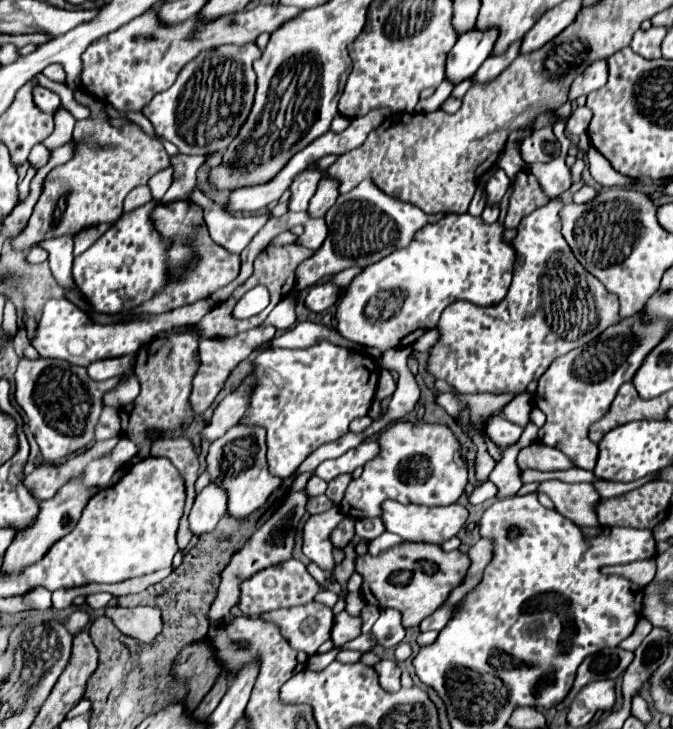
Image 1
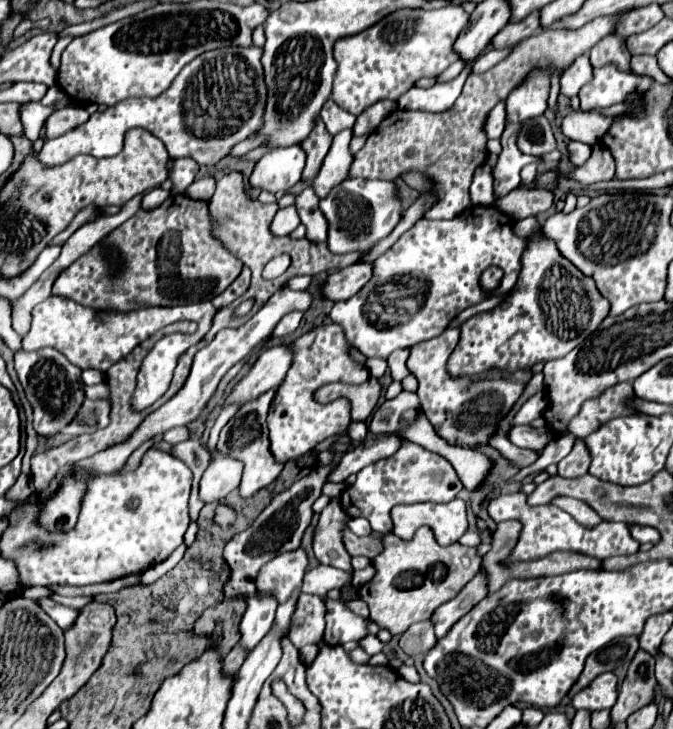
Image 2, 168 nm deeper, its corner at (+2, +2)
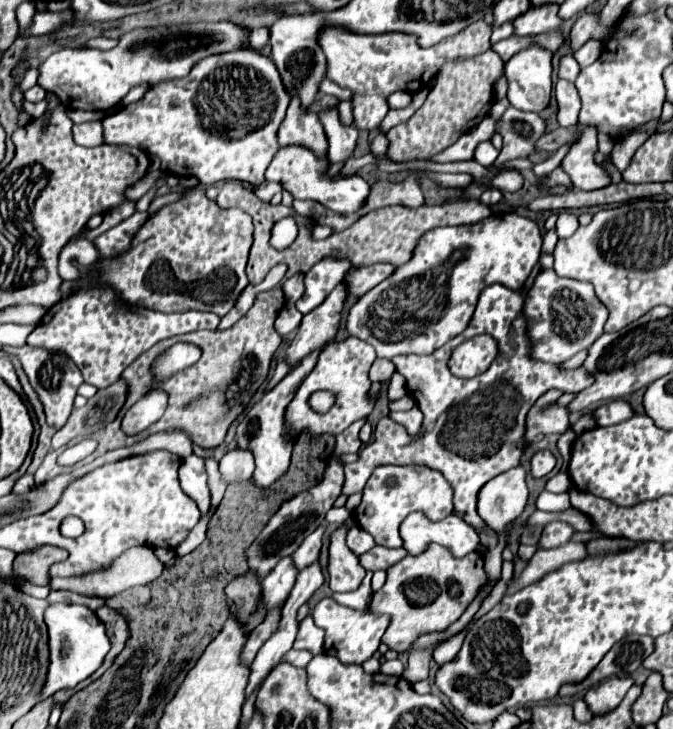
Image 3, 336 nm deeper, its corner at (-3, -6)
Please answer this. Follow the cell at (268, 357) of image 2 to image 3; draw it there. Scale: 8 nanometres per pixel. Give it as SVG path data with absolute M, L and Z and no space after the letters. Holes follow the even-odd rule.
M339 284L327 300L315 308L315 312L309 312L303 316L301 326L297 330L297 336L287 348L285 362L293 368L297 366L305 356L309 356L315 350L321 350L327 342L335 338L337 326L339 326L339 312L343 308L347 294L343 292L343 284Z

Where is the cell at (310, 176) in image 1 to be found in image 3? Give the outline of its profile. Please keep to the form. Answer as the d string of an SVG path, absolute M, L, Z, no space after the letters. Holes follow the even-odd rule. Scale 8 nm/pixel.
M291 100L287 116L278 130L278 141L281 148L303 146L315 152L315 156L327 158L329 142L323 124L317 114L307 114L305 110L301 110L299 100Z

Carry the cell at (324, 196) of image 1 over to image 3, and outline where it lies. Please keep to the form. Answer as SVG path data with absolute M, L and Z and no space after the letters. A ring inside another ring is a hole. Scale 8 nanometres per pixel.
M329 108L321 112L321 122L329 140L329 162L339 164L347 162L353 156L355 142L357 142L357 128L355 126L341 126L337 110Z

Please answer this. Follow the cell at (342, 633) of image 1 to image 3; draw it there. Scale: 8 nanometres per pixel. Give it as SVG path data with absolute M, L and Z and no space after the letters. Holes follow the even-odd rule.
M323 598L313 608L313 618L315 618L315 624L325 630L325 652L339 656L339 660L343 660L347 664L349 662L361 664L367 658L371 658L381 642L381 636L383 636L387 624L389 624L387 616L379 616L371 610L347 608L347 606L337 604L333 598Z

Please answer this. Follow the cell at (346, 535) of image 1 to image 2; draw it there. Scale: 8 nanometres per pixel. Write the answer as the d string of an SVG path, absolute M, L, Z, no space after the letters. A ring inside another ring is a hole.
M346 530L344 546L352 556L366 556L372 560L374 556L378 556L382 552L382 538L372 538L372 536L360 538L360 536L352 534L350 530Z

